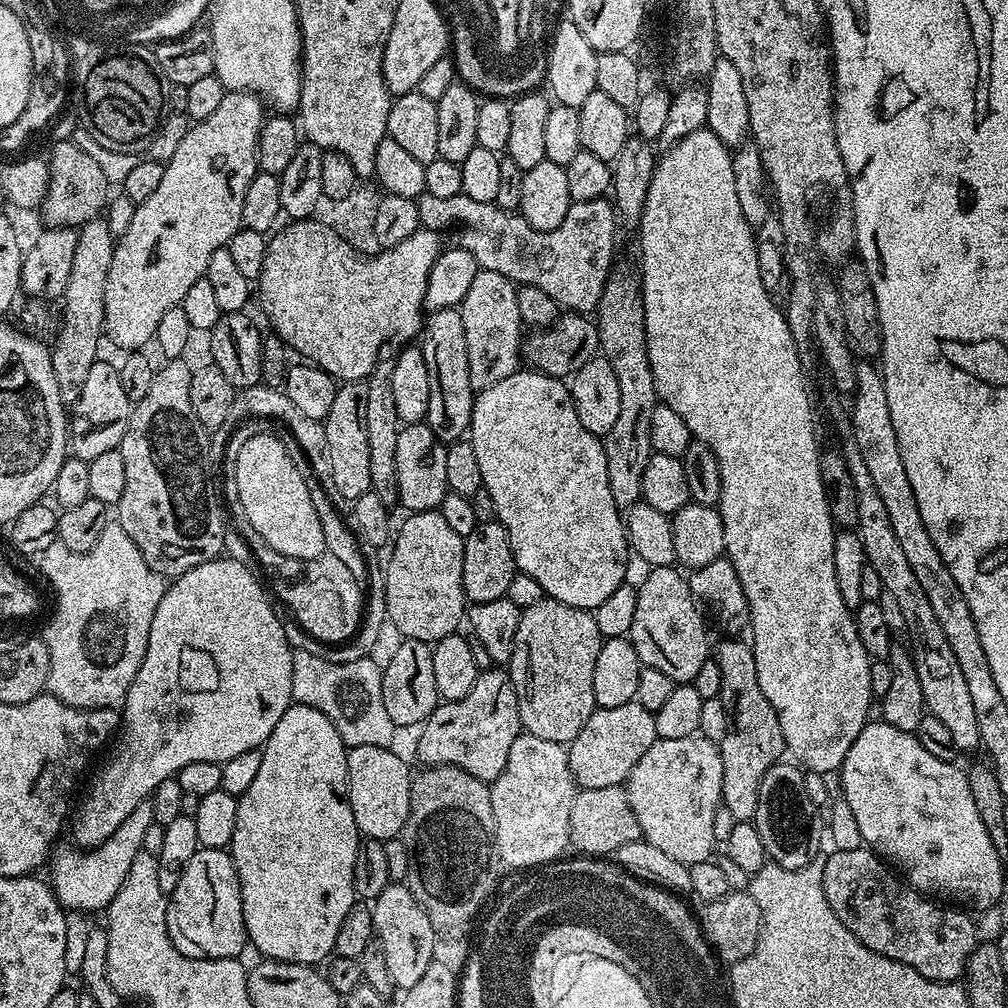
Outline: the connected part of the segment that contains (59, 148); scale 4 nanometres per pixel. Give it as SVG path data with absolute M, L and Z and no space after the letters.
M71 140L58 141L51 145L52 157L47 157L49 186L45 192L42 213L44 224L57 228L79 229L81 225L99 217L105 211L110 199L110 183L101 167L84 150L72 144Z

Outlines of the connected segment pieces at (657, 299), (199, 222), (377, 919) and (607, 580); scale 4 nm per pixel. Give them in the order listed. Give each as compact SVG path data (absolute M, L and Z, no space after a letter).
M705 126L697 130L694 134L686 134L686 138L682 138L659 157L656 169L654 170L654 178L650 178L650 190L646 190L646 206L642 210L642 218L640 219L640 227L638 229L638 235L640 235L640 268L638 264L638 275L640 278L640 299L644 306L646 346L648 347L650 370L654 374L654 386L656 387L656 395L659 403L670 406L670 410L675 410L682 417L682 422L686 422L686 426L690 426L693 437L701 440L714 454L714 458L718 462L718 470L720 471L720 502L718 507L720 509L720 517L722 518L722 530L724 531L724 551L727 560L734 566L734 570L738 574L738 580L742 582L742 590L746 594L746 602L748 603L747 619L749 621L752 620L752 640L750 639L750 647L752 649L752 657L754 658L754 670L758 670L758 686L762 686L762 694L766 694L770 706L774 706L774 714L782 726L782 738L784 739L785 749L789 753L793 752L797 756L795 759L809 773L811 773L810 771L835 773L839 769L841 762L846 758L850 746L854 746L854 738L858 738L858 734L864 729L865 724L869 723L870 716L868 716L868 711L871 708L873 711L874 708L874 697L870 690L870 666L872 665L872 660L862 646L862 638L858 638L853 609L848 608L846 602L842 602L842 593L838 591L838 578L834 578L834 538L836 537L837 529L833 525L832 515L826 506L826 494L822 490L822 474L820 473L822 448L816 445L816 424L812 421L812 400L808 397L808 384L804 381L804 368L800 365L801 349L796 345L794 338L790 334L790 326L788 325L788 317L785 309L781 305L779 308L772 301L774 299L773 293L768 292L766 286L762 286L762 274L758 274L758 254L756 253L758 240L757 237L752 237L755 236L754 229L747 224L742 216L742 209L738 206L732 155L733 153L725 144Z
M225 91L222 102L214 110L214 114L210 114L210 118L202 118L195 121L189 127L186 138L182 138L178 150L174 150L174 158L170 158L164 164L164 173L162 174L162 183L155 188L154 194L150 194L150 198L146 198L146 202L136 205L134 216L130 221L130 226L126 232L115 241L113 250L113 261L110 262L109 276L106 278L105 298L104 298L104 332L123 350L140 350L145 346L144 343L151 341L158 330L158 322L162 319L162 314L166 314L166 310L178 308L182 302L182 298L186 298L186 290L190 290L190 286L194 286L194 282L205 279L208 263L210 262L210 254L214 254L214 250L225 247L230 242L230 238L242 226L242 202L246 198L246 189L249 188L250 182L256 176L258 165L256 162L256 151L258 150L258 138L260 131L266 119L266 108L262 103L259 95L250 92L230 92Z
M390 882L376 900L371 901L372 926L375 939L380 940L386 950L386 965L395 987L406 990L414 986L414 982L426 974L426 966L430 966L437 955L438 937L434 926L430 926L430 918L426 918L426 910L414 898L407 883Z
M521 370L510 374L510 378L502 378L502 382L494 382L494 386L479 389L478 395L472 401L470 439L474 446L474 455L478 457L478 466L482 470L483 488L490 492L496 507L496 520L510 538L510 550L514 554L517 569L530 574L530 578L534 578L534 582L542 586L545 597L566 602L566 606L585 610L596 609L609 594L618 590L620 584L625 583L627 576L624 575L628 572L630 547L625 532L625 517L614 502L614 494L610 494L610 478L606 474L606 454L601 437L590 434L590 430L582 426L582 418L578 418L578 410L572 401L569 385L558 376L547 376L545 372L535 370Z

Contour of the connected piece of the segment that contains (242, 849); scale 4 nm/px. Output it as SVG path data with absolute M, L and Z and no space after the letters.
M293 703L292 707L286 710L286 714L282 714L282 718L278 718L278 726L274 726L270 738L262 746L262 762L258 765L258 775L254 777L253 784L246 789L246 794L242 794L237 799L238 822L230 845L230 855L240 879L242 914L246 922L248 938L251 947L254 946L261 952L259 954L261 957L313 966L319 965L319 960L327 961L333 955L336 947L338 929L341 928L346 914L350 914L350 910L357 903L358 897L354 890L354 858L358 858L358 846L362 837L354 822L354 810L348 801L347 757L348 748L344 739L338 734L334 722L330 722L330 718L326 718L326 714L322 714L310 706Z

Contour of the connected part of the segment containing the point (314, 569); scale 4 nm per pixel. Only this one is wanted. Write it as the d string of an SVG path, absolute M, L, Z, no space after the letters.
M297 440L287 441L288 453L294 458L294 466L304 473L306 490L310 490L310 499L314 502L314 510L318 510L318 522L322 522L322 534L324 535L324 547L327 554L318 558L303 560L302 558L290 558L286 554L278 554L274 546L270 546L254 526L246 518L242 510L241 499L238 498L237 480L234 476L228 476L222 484L222 500L229 513L236 515L234 531L248 544L252 555L256 558L259 567L264 568L268 575L267 583L272 583L271 591L276 591L275 599L288 607L287 611L299 622L316 640L323 640L329 646L335 646L341 642L347 642L357 635L362 624L360 611L364 608L364 596L360 593L360 583L369 579L368 567L365 564L363 554L360 552L360 543L355 531L348 528L346 521L335 509L334 503L328 497L327 490L320 485L319 478L312 471L311 463L304 456L302 446Z

